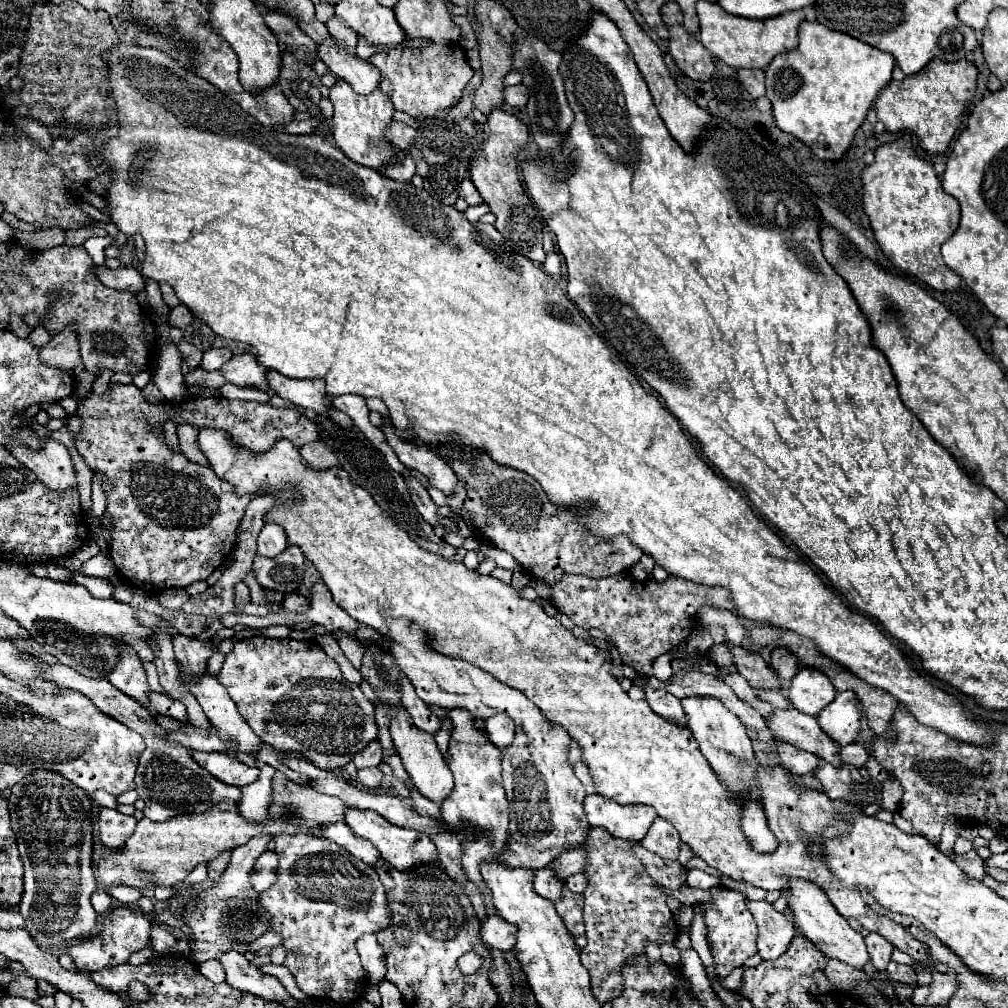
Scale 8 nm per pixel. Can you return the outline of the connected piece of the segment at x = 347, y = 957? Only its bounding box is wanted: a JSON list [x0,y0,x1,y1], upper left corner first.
[260,835,392,1003]

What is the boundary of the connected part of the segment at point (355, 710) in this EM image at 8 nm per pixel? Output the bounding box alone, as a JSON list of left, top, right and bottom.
[220,637,378,769]

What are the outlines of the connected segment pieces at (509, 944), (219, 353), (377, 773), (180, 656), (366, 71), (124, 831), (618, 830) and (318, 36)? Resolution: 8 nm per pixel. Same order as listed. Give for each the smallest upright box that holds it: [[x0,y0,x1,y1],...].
[[480,915,516,951],[202,349,232,371],[358,767,382,789],[172,635,212,685],[318,39,380,95],[98,809,136,849],[584,795,658,841],[298,21,330,45]]

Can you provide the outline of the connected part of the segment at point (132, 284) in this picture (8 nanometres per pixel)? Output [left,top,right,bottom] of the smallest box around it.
[94,267,146,295]

